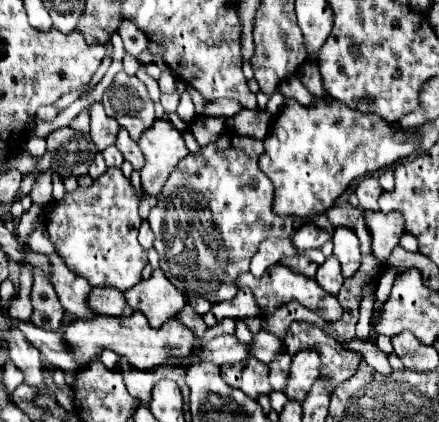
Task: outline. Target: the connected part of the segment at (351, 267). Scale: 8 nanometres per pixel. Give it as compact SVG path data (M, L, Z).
M340 226L340 228L334 230L332 242L334 242L334 256L342 264L342 276L350 278L356 272L356 268L360 266L360 244L358 244L358 238L350 228Z

